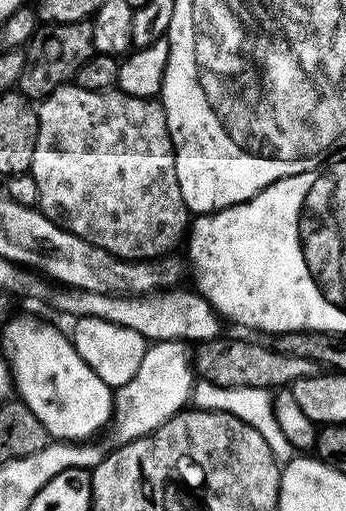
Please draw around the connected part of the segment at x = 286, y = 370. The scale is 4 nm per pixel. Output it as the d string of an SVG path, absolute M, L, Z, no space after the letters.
M218 338L200 343L195 350L195 370L200 379L217 386L261 387L268 390L292 385L301 377L322 375L323 366L311 359L281 354L272 347L267 348L247 340L225 340Z

